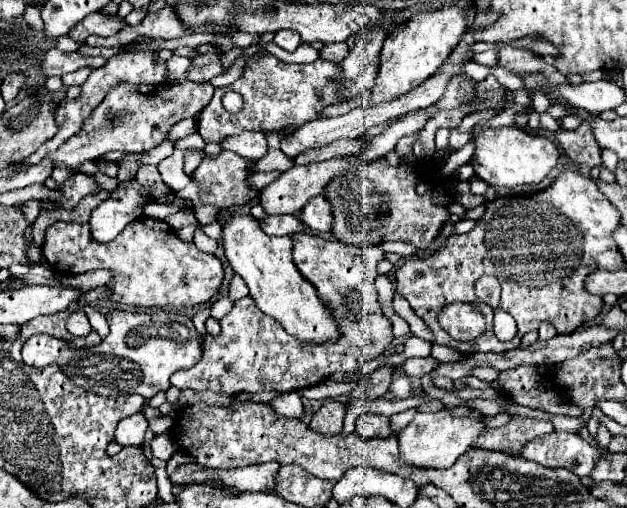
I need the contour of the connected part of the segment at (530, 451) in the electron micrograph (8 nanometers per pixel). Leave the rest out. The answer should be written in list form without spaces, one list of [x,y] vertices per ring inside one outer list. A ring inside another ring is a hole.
[[[553,431],[525,443],[525,447],[517,451],[517,457],[537,461],[543,467],[563,467],[579,477],[589,477],[593,467],[603,459],[603,453],[575,433]]]

